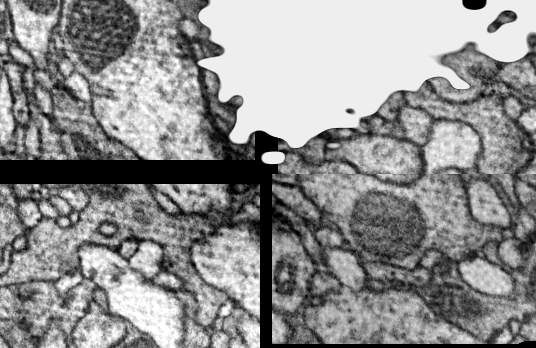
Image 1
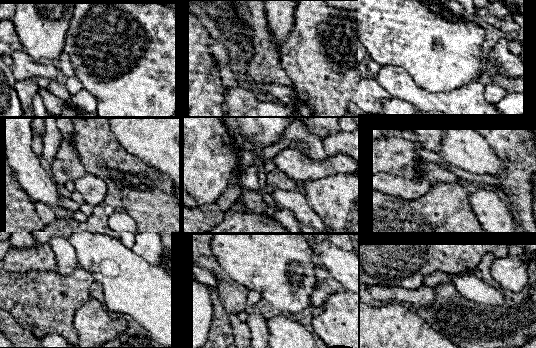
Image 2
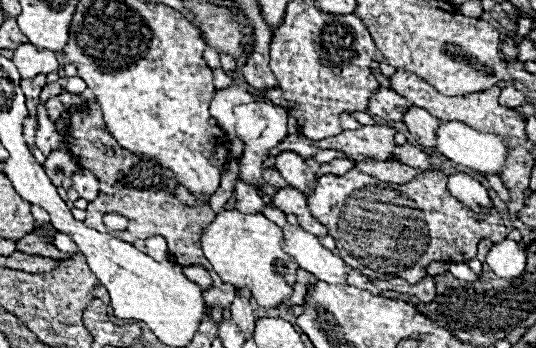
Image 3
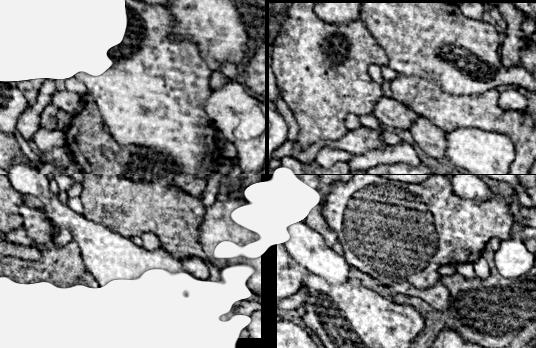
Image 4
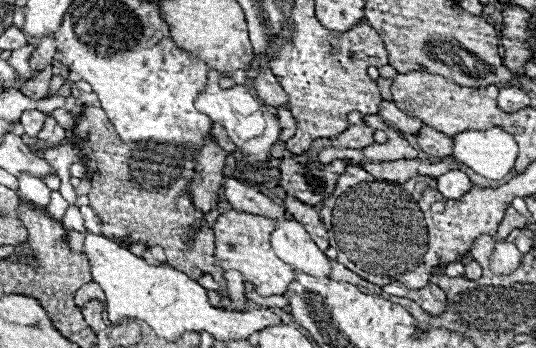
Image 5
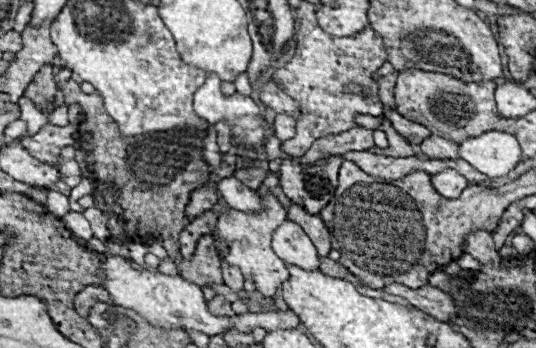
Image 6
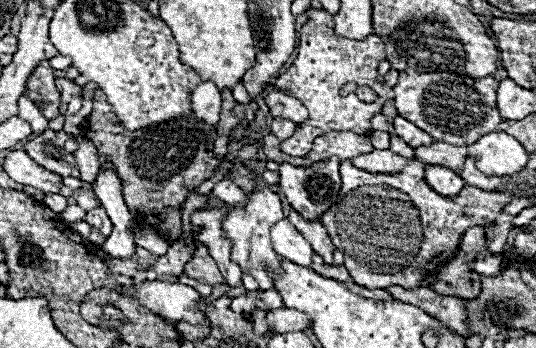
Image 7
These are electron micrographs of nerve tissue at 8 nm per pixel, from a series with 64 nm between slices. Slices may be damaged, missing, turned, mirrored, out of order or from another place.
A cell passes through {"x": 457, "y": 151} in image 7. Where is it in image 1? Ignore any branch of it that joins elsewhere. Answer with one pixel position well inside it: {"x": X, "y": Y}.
{"x": 415, "y": 122}

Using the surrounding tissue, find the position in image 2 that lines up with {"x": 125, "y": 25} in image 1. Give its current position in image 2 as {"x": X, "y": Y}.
{"x": 134, "y": 43}

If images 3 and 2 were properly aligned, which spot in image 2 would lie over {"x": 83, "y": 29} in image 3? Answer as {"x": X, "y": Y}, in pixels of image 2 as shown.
{"x": 79, "y": 33}

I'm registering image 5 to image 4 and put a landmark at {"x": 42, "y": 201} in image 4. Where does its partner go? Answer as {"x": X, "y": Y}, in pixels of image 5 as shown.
{"x": 49, "y": 212}

